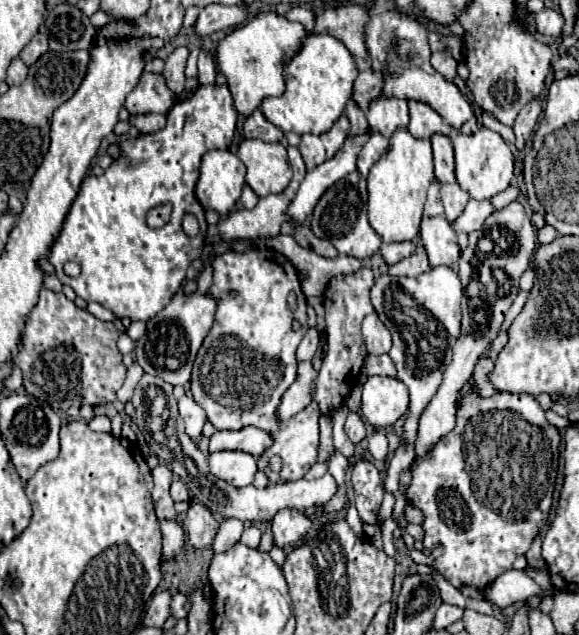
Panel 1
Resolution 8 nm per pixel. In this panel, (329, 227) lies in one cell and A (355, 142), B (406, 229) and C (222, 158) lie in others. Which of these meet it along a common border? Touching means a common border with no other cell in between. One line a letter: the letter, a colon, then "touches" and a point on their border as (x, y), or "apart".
A: touches (328, 188)
B: touches (367, 215)
C: apart

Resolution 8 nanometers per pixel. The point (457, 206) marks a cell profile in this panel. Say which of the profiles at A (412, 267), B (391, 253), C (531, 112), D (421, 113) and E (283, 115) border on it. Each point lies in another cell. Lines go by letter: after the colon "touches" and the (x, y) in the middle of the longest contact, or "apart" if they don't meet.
A: apart
B: apart
C: apart
D: apart
E: apart

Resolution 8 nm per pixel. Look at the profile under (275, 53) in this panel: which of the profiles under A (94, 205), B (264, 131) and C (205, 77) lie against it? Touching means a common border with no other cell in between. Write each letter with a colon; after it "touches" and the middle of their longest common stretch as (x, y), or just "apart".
A: touches (233, 101)
B: touches (251, 113)
C: touches (213, 59)

